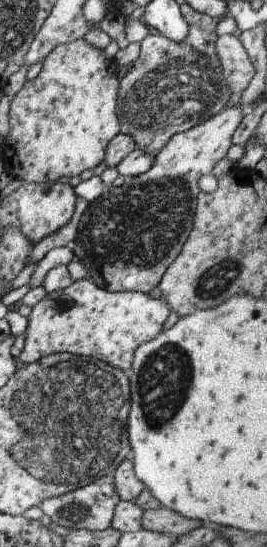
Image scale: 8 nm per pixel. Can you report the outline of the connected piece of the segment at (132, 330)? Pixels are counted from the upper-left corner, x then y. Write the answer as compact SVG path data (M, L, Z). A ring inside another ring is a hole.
M84 277L63 289L46 292L31 308L26 317L23 349L16 360L18 364L30 364L49 354L67 352L92 357L127 371L137 346L161 331L169 311L161 298L154 299L143 292L110 292Z

